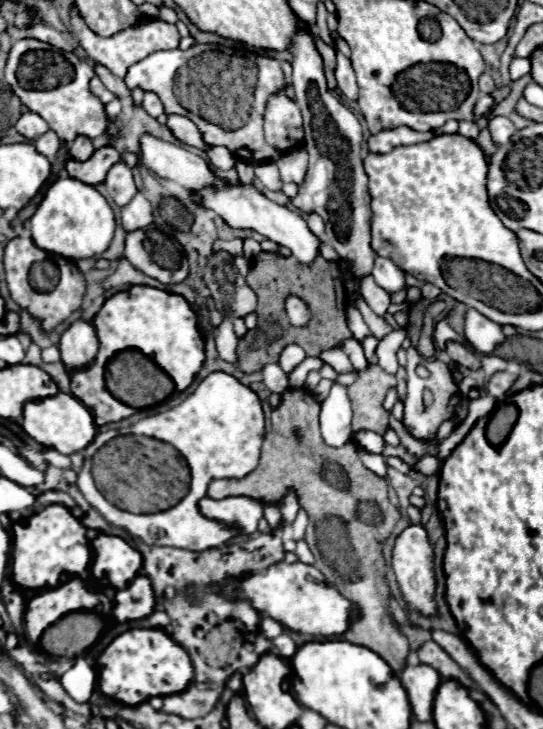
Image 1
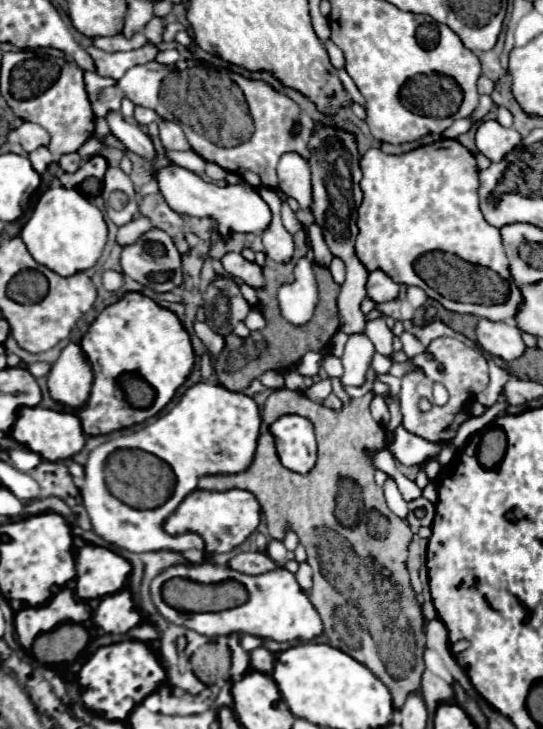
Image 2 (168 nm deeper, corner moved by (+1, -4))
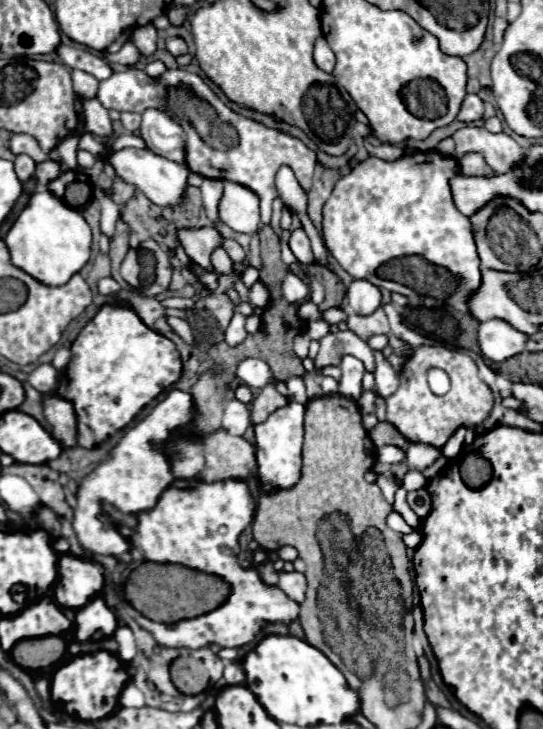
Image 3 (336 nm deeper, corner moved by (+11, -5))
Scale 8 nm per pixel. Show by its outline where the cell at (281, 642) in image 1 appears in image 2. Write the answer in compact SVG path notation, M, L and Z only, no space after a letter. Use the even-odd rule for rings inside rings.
M257 647L255 651L251 651L251 669L271 675L271 671L275 669L275 659L277 655L273 651L265 647Z

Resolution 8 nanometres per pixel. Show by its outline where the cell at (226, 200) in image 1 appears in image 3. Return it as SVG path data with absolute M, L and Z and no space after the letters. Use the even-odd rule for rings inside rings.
M105 144L105 150L109 154L103 160L115 168L117 176L123 178L125 182L133 184L137 190L141 190L153 204L173 206L173 204L177 204L177 200L181 200L181 196L187 188L187 176L189 176L189 168L185 164L165 160L163 156L157 156L147 148L143 148L143 150L137 150L137 148L113 150L111 144Z

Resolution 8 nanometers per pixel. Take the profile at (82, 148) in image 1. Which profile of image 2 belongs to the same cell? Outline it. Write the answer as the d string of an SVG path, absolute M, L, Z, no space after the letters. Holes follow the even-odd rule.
M67 153L59 159L59 167L67 173L75 173L79 169L79 165L81 165L81 155L79 153Z

